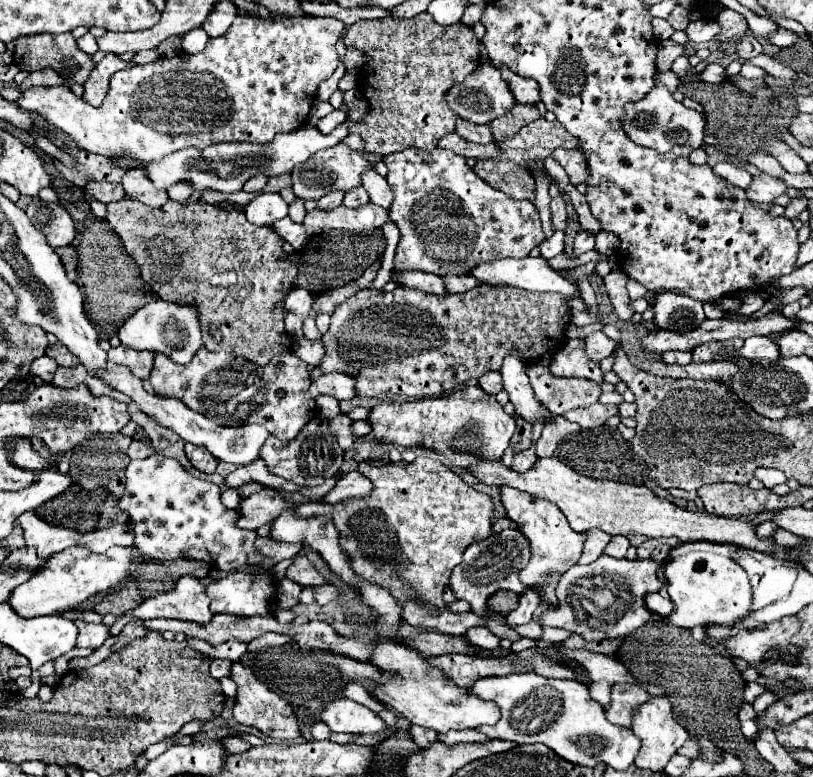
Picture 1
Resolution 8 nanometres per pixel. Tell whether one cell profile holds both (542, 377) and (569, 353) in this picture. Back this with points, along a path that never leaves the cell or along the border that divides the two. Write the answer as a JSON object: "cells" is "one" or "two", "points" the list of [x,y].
{"cells":"two","points":[[549,367],[551,372],[556,376],[566,378],[576,377],[583,378],[586,380],[593,380],[595,383],[598,383],[600,385]]}

